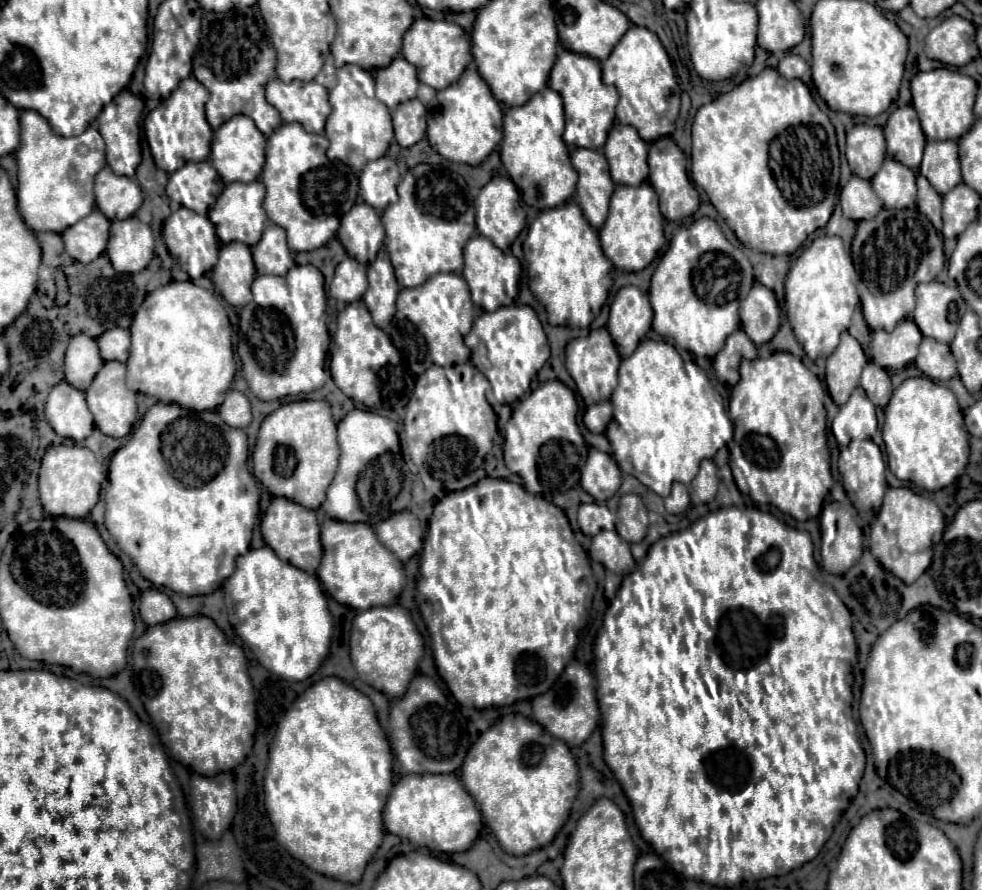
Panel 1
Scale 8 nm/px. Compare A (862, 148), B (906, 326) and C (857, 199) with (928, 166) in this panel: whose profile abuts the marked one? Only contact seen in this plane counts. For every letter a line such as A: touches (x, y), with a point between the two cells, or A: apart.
A: apart
B: apart
C: apart

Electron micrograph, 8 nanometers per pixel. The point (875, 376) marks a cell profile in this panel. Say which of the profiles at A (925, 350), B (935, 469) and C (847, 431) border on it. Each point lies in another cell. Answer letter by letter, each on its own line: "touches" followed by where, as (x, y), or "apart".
A: apart
B: touches (890, 398)
C: touches (867, 396)

